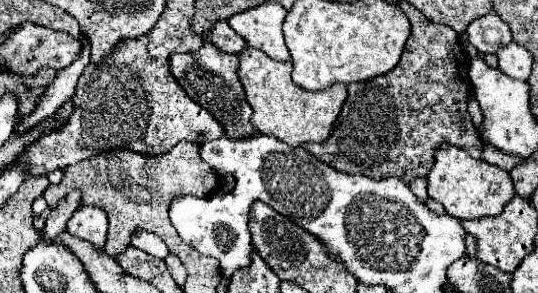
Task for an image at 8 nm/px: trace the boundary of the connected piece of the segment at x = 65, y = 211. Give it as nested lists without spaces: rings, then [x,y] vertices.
[[[68,193],[56,209],[50,211],[48,219],[46,219],[46,225],[42,229],[42,241],[56,241],[56,237],[60,237],[60,233],[64,233],[66,229],[66,223],[68,219],[72,217],[72,213],[80,207],[80,201],[78,201],[78,193]]]

